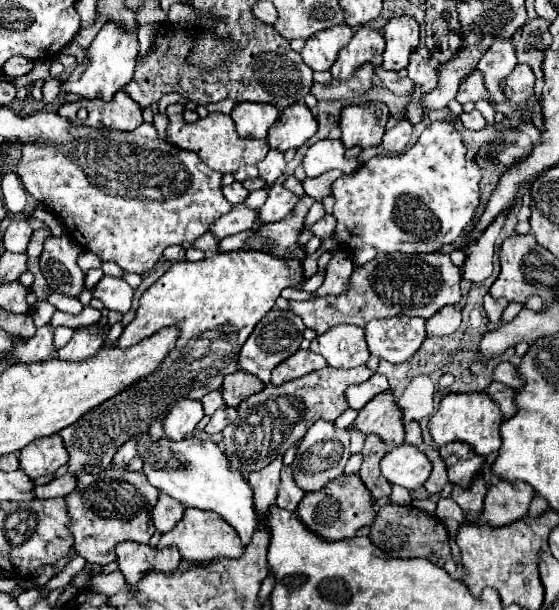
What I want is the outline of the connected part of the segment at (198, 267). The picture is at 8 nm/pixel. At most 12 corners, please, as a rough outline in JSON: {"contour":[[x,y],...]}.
{"contour":[[251,248],[173,264],[117,346],[181,330],[155,374],[59,432],[107,468],[177,398],[199,400],[299,260]]}

